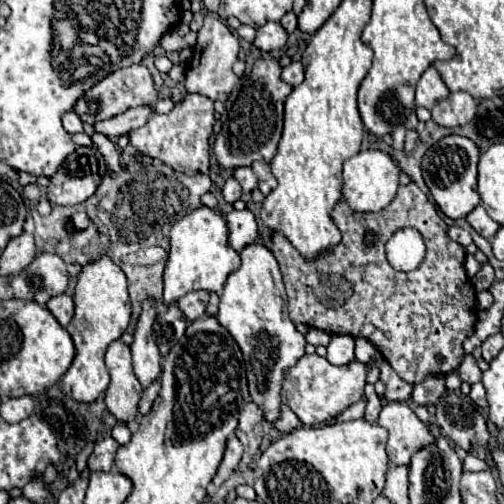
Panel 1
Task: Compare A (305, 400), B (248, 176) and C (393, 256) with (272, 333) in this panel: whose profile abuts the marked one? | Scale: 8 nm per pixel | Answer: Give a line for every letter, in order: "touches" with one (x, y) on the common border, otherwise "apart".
A: touches (283, 376)
B: apart
C: apart

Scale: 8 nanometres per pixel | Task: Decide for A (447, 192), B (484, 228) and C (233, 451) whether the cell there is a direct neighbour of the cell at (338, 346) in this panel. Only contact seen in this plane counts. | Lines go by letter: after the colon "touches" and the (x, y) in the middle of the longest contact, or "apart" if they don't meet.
A: apart
B: apart
C: apart

